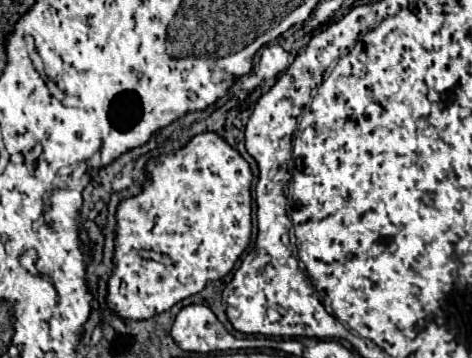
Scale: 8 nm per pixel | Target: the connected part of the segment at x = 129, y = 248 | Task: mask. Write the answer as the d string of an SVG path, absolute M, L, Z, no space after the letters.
M203 131L195 137L189 139L189 143L185 147L179 147L175 153L171 155L159 155L155 157L159 162L155 164L152 173L146 176L146 183L143 185L143 191L135 197L127 197L125 201L119 203L117 211L115 211L115 219L117 219L117 229L115 229L115 253L113 253L113 273L107 281L107 305L109 309L121 317L121 319L131 319L131 321L141 321L141 319L149 319L153 315L159 315L167 309L171 309L175 303L179 303L181 299L199 293L209 281L217 281L221 277L225 277L235 261L239 259L239 255L249 247L251 243L251 167L249 163L239 155L237 149L233 149L221 135L213 133L213 131Z

